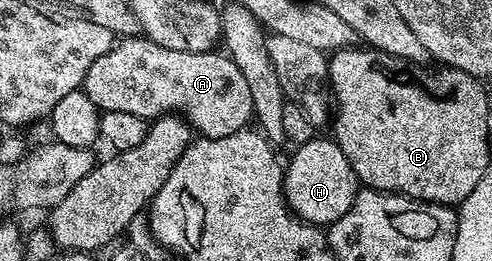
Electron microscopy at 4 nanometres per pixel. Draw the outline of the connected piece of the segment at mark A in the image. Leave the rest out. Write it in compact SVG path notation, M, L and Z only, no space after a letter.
M164 47L156 52L158 52L158 84L146 84L148 88L140 88L138 104L130 104L131 114L145 120L153 120L164 114L177 112L189 123L190 129L203 138L232 136L251 125L254 117L252 92L248 89L240 68L236 68L229 54L225 52L193 54L192 52L172 51Z

